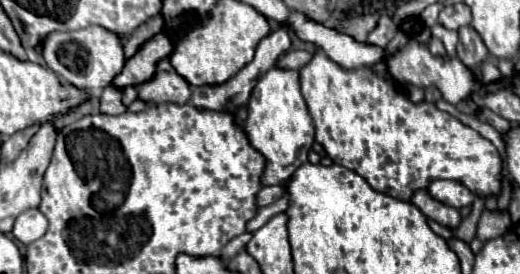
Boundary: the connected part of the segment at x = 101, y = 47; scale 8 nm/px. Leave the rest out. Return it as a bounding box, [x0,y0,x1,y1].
[44,25,124,123]

